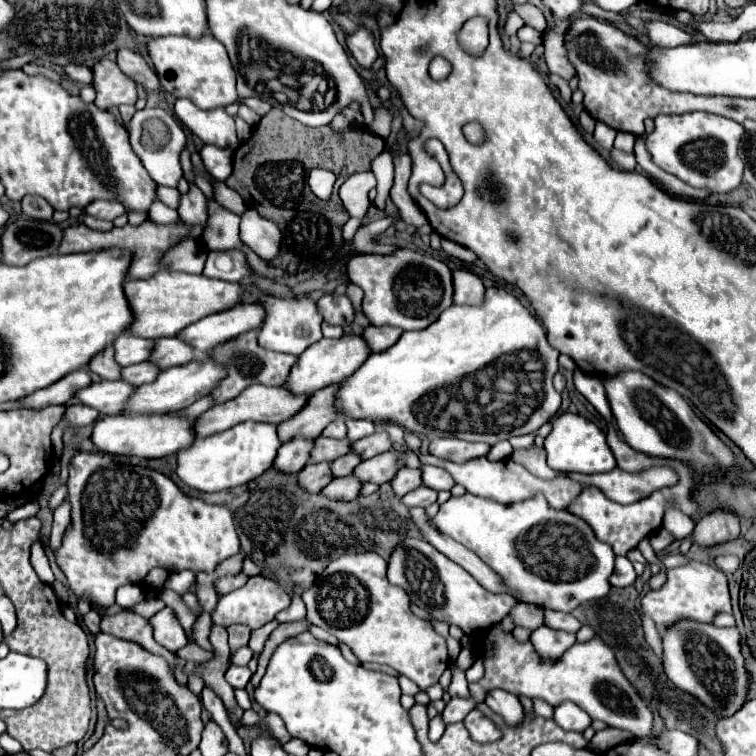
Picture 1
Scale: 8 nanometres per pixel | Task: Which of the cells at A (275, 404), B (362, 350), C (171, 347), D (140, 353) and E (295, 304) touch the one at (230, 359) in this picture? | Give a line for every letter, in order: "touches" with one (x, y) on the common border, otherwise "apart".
A: touches (247, 387)
B: touches (290, 371)
C: apart
D: apart
E: touches (272, 349)

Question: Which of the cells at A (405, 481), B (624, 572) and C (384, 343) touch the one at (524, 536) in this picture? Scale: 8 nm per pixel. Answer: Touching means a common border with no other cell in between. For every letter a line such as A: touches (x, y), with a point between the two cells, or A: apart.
A: apart
B: touches (611, 572)
C: apart

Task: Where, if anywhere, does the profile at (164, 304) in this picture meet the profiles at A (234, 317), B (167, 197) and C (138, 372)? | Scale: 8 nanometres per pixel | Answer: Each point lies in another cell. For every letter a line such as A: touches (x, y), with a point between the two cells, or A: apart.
A: touches (207, 316)
B: apart
C: apart

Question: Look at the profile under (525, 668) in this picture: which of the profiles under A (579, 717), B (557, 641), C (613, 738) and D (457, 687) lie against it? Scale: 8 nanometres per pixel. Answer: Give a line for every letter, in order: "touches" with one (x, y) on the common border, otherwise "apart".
A: touches (577, 705)
B: touches (551, 661)
C: touches (623, 729)
D: touches (463, 696)

